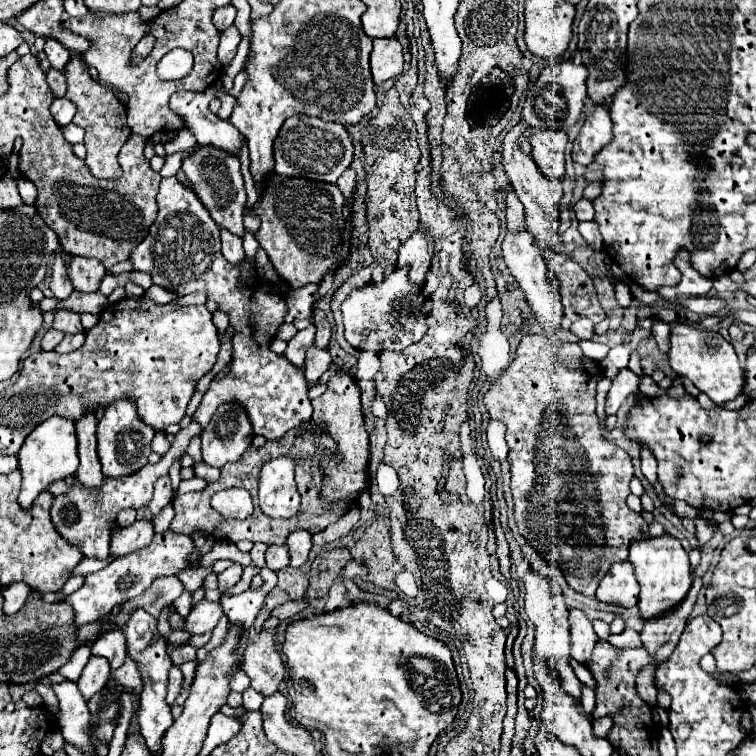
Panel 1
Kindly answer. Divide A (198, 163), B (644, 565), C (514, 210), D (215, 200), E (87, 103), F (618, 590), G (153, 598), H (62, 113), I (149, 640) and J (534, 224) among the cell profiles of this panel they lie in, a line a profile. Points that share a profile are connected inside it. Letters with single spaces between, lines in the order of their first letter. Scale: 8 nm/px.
A D
B
C
E
F
G
H
I
J

